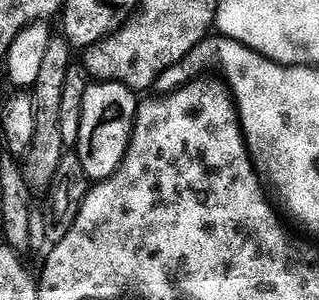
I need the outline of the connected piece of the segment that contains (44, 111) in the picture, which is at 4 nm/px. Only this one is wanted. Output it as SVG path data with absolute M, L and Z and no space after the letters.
M51 37L48 52L44 52L44 61L40 63L40 76L29 91L35 128L30 145L24 154L26 157L24 175L29 185L34 188L36 186L49 187L64 153L58 125L60 124L60 95L64 93L66 71L72 66L70 53L72 53L72 47L65 37Z

